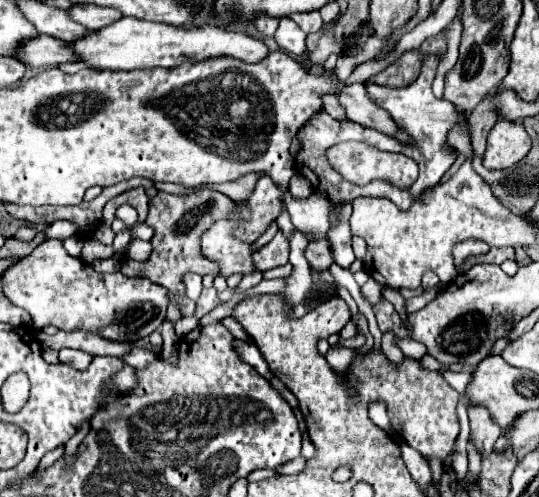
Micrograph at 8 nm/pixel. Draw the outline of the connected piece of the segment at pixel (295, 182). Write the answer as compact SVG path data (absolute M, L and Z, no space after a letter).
M294 174L290 180L290 192L294 198L306 198L313 193L313 190L308 180L304 180L300 174Z

